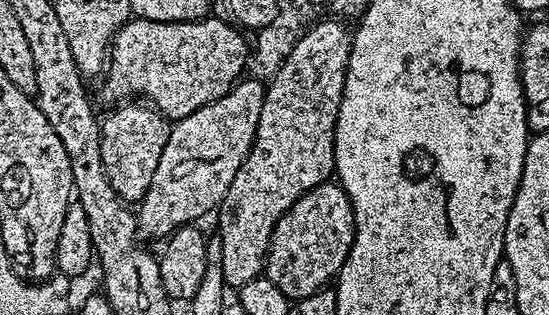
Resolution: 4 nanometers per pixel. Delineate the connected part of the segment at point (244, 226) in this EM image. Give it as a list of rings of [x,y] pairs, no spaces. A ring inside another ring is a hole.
[[[330,17],[325,22],[316,21],[303,31],[280,70],[266,83],[252,148],[218,206],[217,235],[221,240],[221,267],[228,287],[240,288],[264,273],[267,250],[271,247],[276,224],[300,196],[308,194],[335,174],[335,125],[345,88],[353,34],[346,21]]]

